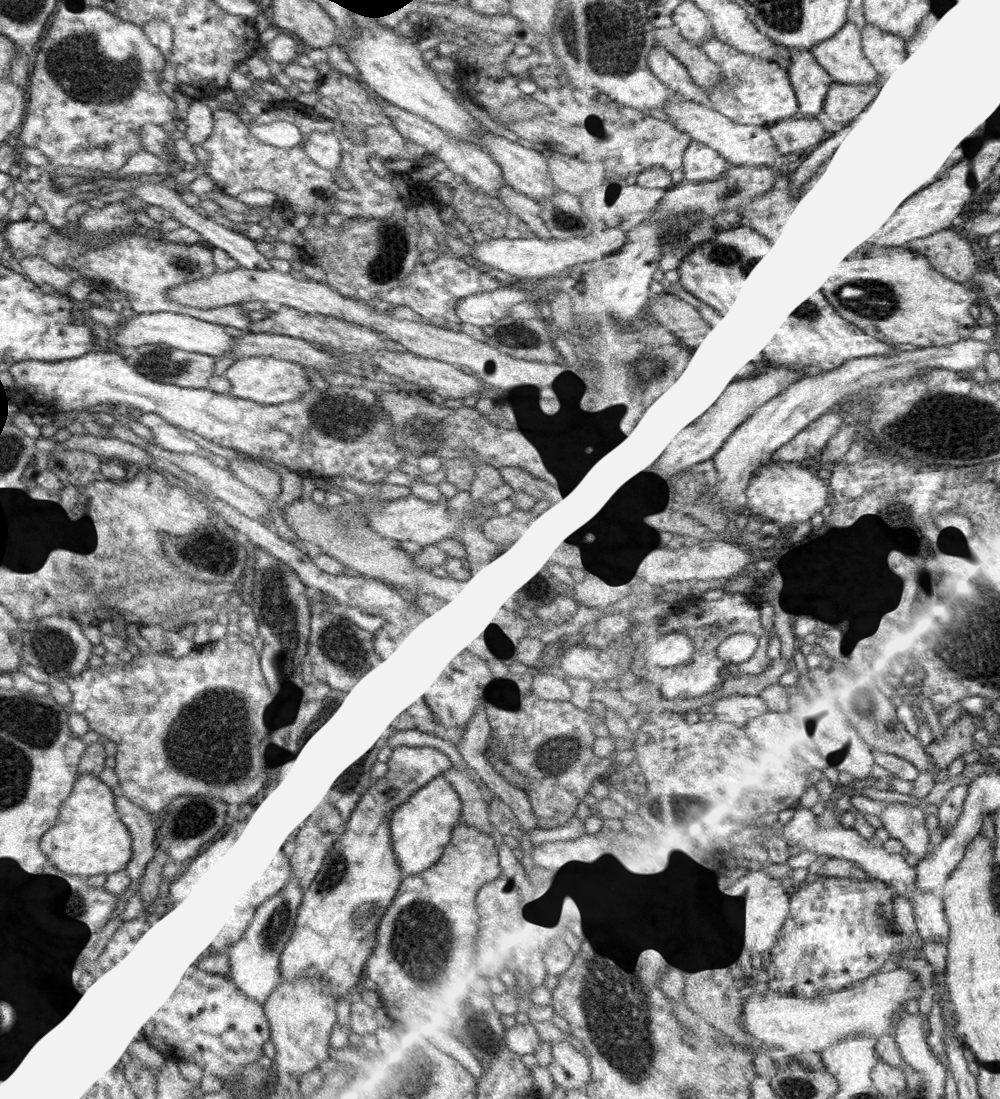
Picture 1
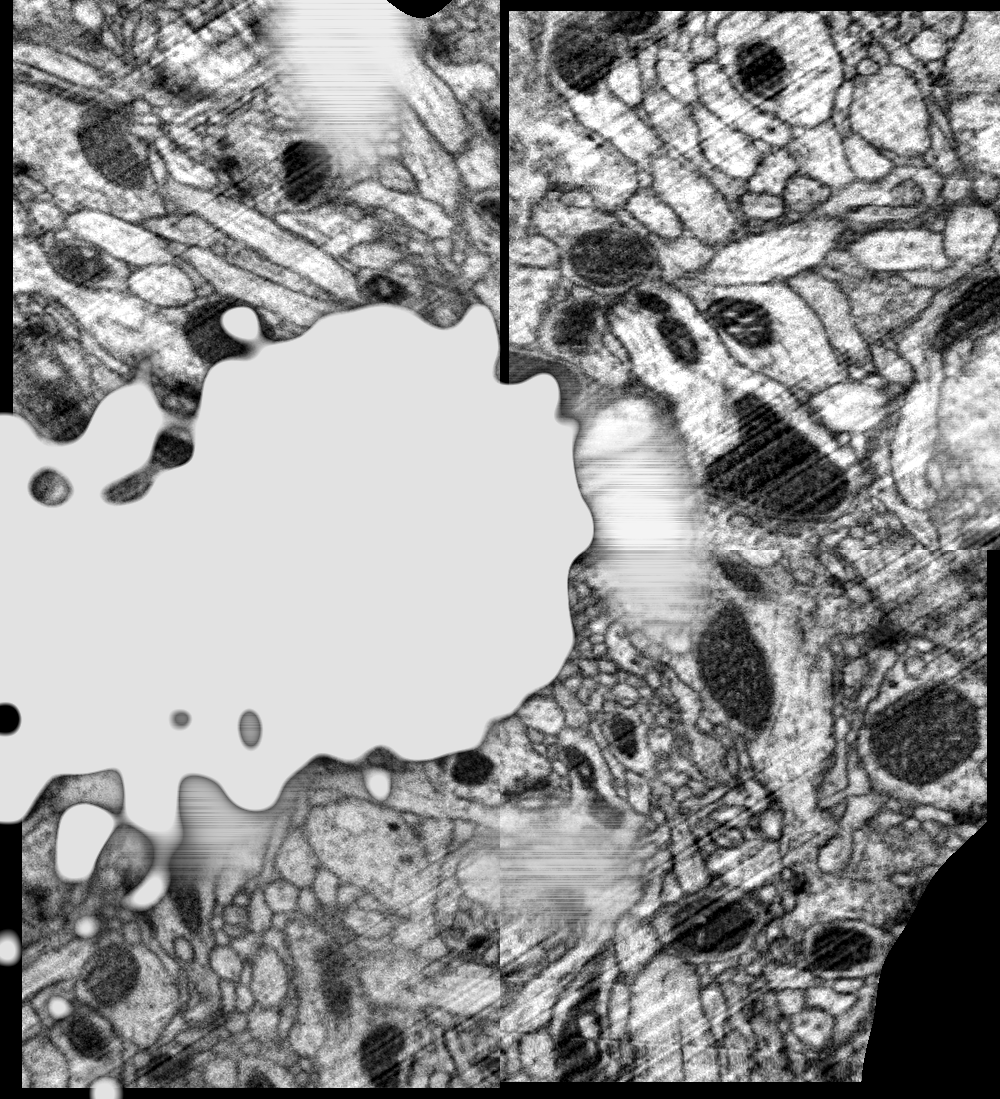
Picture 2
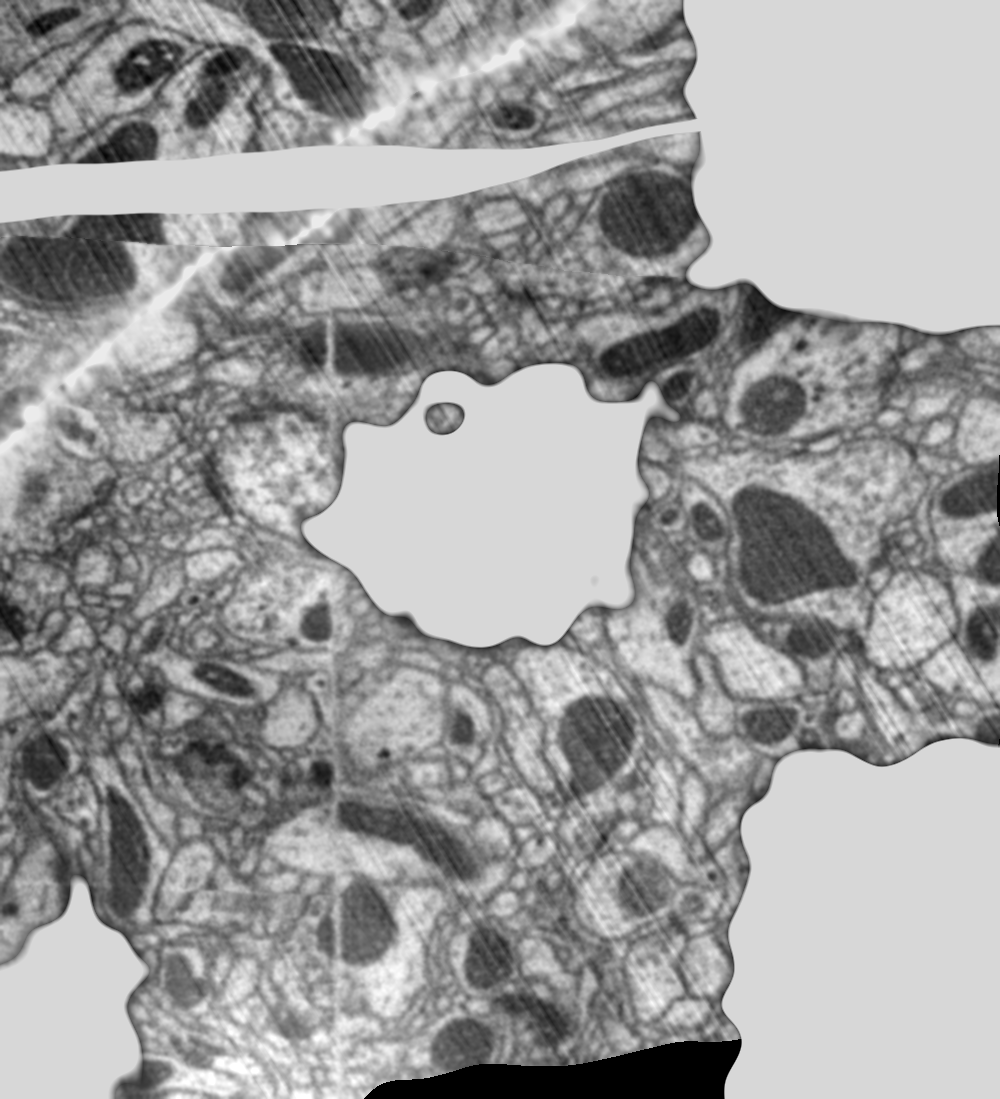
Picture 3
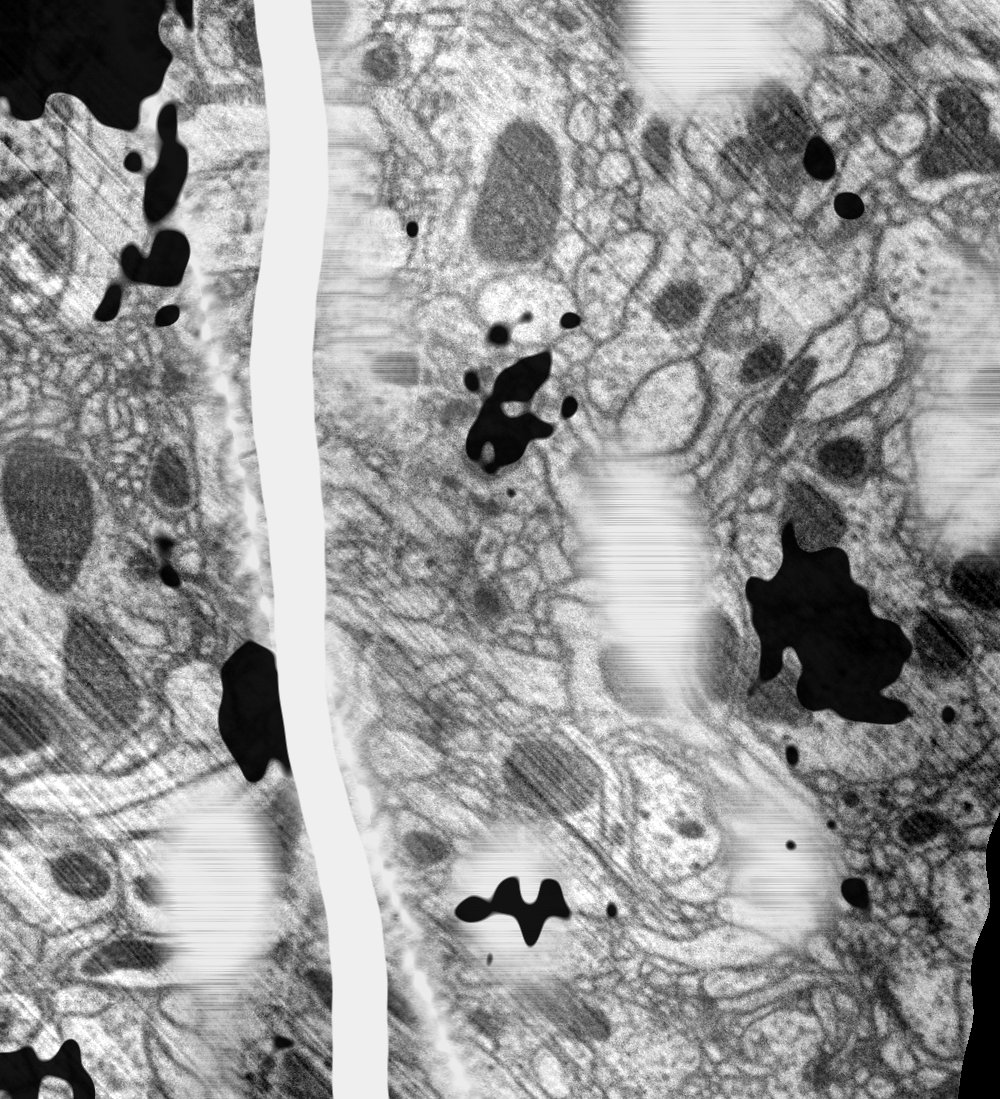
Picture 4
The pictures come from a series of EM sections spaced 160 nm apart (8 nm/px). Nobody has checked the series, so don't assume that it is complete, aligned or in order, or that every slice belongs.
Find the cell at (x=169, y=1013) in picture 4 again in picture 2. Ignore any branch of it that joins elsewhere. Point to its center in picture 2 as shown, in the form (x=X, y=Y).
(x=645, y=205)

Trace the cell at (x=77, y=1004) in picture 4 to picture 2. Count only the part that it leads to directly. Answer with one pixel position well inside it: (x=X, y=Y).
(x=766, y=207)

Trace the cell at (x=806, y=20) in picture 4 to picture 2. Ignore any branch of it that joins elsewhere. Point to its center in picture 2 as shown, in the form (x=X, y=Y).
(x=48, y=1071)

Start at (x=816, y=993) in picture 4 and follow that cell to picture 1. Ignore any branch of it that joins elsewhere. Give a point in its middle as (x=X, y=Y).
(x=36, y=181)

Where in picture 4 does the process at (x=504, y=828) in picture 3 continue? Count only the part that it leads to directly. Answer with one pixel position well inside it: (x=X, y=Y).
(x=582, y=123)

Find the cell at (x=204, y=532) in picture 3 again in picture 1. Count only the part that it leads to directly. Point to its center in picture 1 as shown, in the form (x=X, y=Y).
(x=738, y=710)

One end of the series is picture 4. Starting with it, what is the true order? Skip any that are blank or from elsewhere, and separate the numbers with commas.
4, 1, 2, 3

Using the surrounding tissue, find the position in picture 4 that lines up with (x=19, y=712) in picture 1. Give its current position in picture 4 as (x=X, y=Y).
(x=999, y=598)

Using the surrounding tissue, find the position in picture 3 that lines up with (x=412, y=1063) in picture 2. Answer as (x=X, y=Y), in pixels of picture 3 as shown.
(x=329, y=927)

